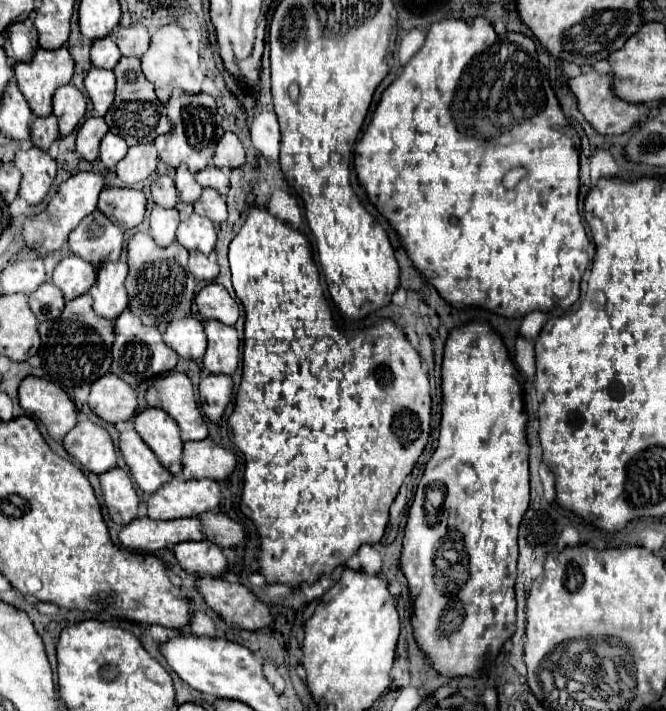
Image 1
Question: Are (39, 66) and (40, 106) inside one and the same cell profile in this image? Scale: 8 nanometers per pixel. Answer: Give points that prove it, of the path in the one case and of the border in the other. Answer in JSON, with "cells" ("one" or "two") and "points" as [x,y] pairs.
{"cells":"one","points":[[42,80],[38,89]]}

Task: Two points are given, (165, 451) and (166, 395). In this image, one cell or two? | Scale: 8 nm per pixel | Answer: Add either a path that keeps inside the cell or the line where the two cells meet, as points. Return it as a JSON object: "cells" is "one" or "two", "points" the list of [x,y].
{"cells":"two","points":[[148,407],[160,408],[167,412],[171,418],[174,418],[184,443]]}

